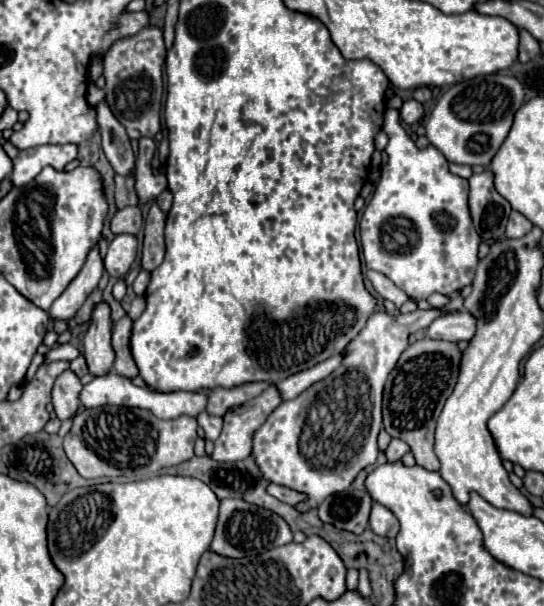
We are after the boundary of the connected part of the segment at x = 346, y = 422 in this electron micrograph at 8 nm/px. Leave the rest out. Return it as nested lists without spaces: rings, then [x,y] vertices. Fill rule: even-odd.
[[[440,308],[416,310],[400,316],[374,312],[360,336],[348,344],[344,364],[340,364],[332,376],[312,384],[308,392],[284,400],[254,432],[252,456],[262,476],[268,482],[282,484],[306,496],[306,500],[294,506],[298,512],[318,508],[330,494],[350,488],[366,466],[376,464],[384,382],[408,346],[410,334],[428,328],[444,314],[448,312]]]

